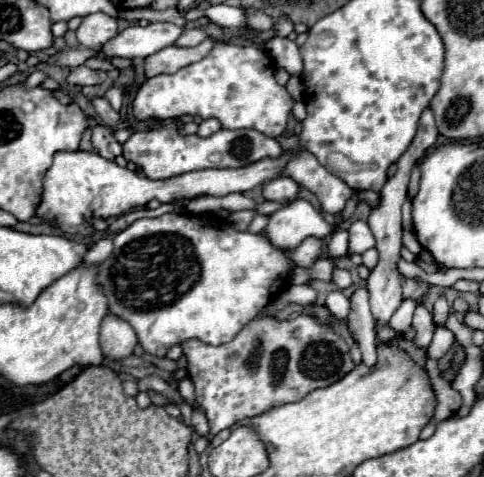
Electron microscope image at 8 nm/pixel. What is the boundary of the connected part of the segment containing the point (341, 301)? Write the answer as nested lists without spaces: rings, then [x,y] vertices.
[[[339,291],[329,293],[325,299],[325,307],[331,311],[333,317],[337,317],[341,321],[349,319],[349,297],[345,297],[343,293],[339,293]]]

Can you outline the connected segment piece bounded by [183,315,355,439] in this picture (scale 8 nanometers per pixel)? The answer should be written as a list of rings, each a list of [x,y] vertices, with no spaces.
[[[299,315],[287,321],[277,321],[275,317],[255,317],[237,333],[233,341],[221,343],[221,345],[207,345],[199,339],[189,339],[183,343],[183,353],[187,357],[189,379],[195,385],[197,399],[193,407],[203,409],[211,425],[211,433],[207,435],[207,439],[211,439],[223,429],[233,427],[243,419],[259,415],[259,411],[269,411],[271,407],[277,407],[277,405],[301,401],[311,391],[329,387],[335,381],[343,379],[355,367],[345,339],[339,333],[335,333],[331,325],[321,325],[313,315]]]

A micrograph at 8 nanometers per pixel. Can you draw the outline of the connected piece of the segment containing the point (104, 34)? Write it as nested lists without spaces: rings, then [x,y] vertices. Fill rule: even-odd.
[[[93,13],[83,17],[79,29],[77,29],[77,39],[83,47],[89,47],[93,51],[99,51],[99,47],[113,39],[117,35],[117,19],[105,15],[105,13]]]

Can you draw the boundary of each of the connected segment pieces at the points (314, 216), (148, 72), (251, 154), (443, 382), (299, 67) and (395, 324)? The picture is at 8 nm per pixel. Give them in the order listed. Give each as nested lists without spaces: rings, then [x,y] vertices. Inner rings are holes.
[[[295,199],[271,215],[265,235],[273,247],[291,249],[311,235],[327,237],[333,231],[335,225],[329,225],[309,201]]]
[[[207,37],[197,47],[165,47],[159,53],[153,53],[147,57],[145,63],[145,77],[155,77],[161,73],[175,73],[177,69],[183,69],[195,61],[201,61],[217,43],[219,39]]]
[[[159,119],[159,125],[155,129],[135,131],[123,143],[123,157],[141,167],[141,171],[149,179],[169,179],[199,169],[237,169],[265,157],[279,157],[283,153],[281,145],[275,139],[255,129],[221,129],[209,137],[199,137],[179,135],[181,127],[183,123],[179,119]]]
[[[427,357],[425,365],[431,371],[431,379],[433,379],[433,385],[435,385],[437,399],[439,399],[439,405],[435,407],[435,423],[439,423],[439,421],[445,421],[447,417],[457,413],[457,409],[461,407],[461,395],[455,389],[451,389],[451,383],[447,379],[443,379],[439,375],[439,367],[437,367],[435,359]]]
[[[273,37],[267,41],[267,53],[273,57],[277,67],[287,69],[291,75],[301,75],[303,71],[303,61],[299,55],[299,47],[293,39],[289,37]]]
[[[407,299],[401,303],[401,307],[393,313],[393,317],[389,319],[389,327],[393,327],[397,333],[405,333],[411,327],[411,317],[415,311],[417,303],[413,299]]]

